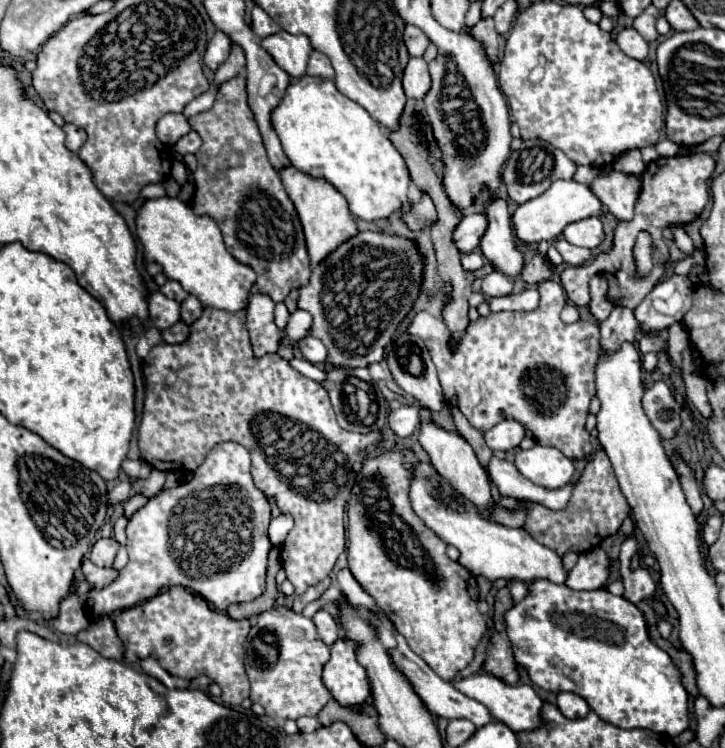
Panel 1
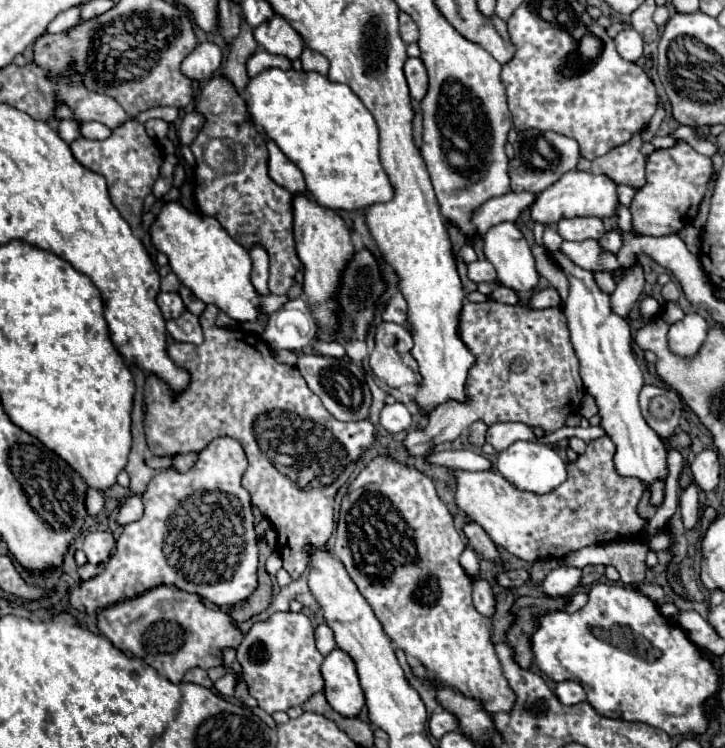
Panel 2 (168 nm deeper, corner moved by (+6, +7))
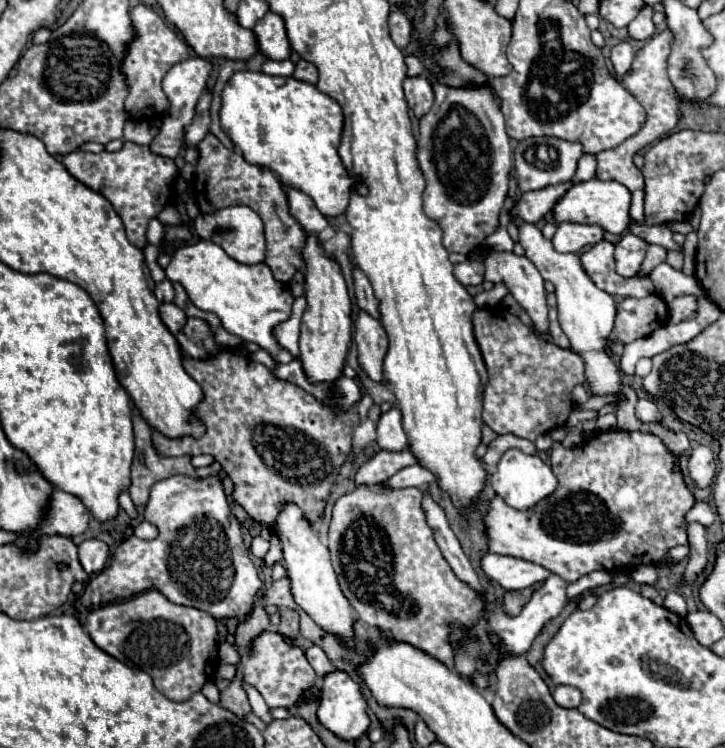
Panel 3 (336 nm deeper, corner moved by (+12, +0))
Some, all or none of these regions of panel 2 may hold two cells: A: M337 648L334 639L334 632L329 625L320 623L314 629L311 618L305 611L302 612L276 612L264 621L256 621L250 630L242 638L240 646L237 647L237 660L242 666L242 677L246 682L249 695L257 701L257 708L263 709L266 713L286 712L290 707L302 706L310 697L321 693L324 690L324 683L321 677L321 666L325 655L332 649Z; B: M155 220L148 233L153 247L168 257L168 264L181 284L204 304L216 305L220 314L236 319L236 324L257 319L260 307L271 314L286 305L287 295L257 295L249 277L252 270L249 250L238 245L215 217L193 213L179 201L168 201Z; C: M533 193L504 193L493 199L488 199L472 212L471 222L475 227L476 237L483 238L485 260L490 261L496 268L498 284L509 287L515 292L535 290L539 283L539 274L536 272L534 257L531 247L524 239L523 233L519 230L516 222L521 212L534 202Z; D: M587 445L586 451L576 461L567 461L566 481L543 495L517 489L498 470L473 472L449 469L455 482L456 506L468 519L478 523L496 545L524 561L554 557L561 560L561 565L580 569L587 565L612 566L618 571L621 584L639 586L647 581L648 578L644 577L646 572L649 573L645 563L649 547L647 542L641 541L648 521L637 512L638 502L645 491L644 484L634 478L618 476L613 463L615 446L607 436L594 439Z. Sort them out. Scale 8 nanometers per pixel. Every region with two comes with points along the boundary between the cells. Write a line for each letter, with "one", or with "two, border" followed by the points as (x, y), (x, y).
A: two, border (315, 629), (313, 631), (315, 646), (323, 656)
B: one
C: two, border (515, 223), (513, 221), (498, 222), (483, 237)
D: two, border (640, 540), (625, 538), (588, 544), (573, 550), (561, 560)

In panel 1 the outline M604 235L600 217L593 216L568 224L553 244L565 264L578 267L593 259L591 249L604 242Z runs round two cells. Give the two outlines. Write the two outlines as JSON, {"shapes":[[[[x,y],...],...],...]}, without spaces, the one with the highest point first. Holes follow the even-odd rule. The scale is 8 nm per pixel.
{"shapes":[[[[590,217],[568,224],[560,238],[570,242],[573,246],[596,248],[604,242],[604,230],[600,217]]],[[[557,238],[553,244],[555,245],[556,250],[560,252],[565,264],[569,267],[582,266],[582,264],[586,264],[586,262],[593,259],[592,250],[590,248],[573,246],[563,238]]]]}

